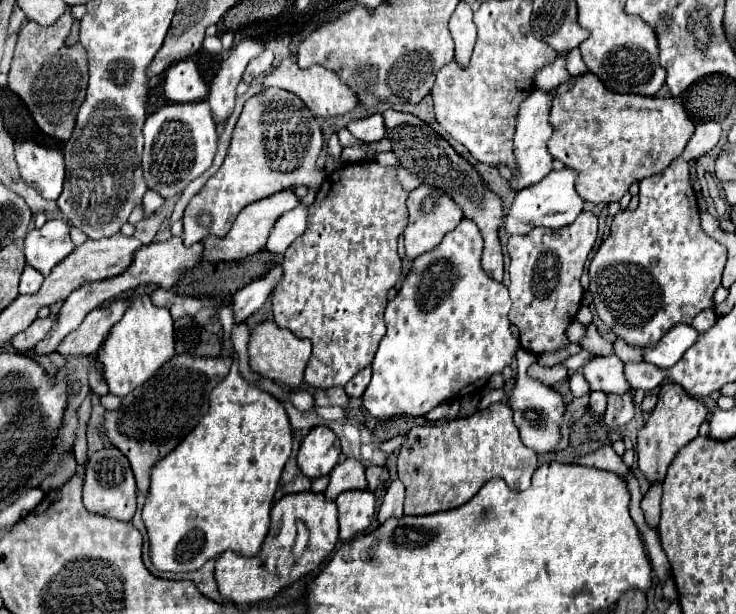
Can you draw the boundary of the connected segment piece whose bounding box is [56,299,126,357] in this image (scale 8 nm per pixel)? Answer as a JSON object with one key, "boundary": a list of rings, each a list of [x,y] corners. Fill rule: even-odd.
{"boundary":[[[116,299],[106,307],[92,309],[84,317],[80,327],[74,329],[72,333],[68,333],[68,337],[64,337],[62,345],[58,345],[56,351],[64,357],[66,355],[94,355],[96,349],[106,339],[112,325],[122,319],[124,307],[126,307],[126,301]]]}

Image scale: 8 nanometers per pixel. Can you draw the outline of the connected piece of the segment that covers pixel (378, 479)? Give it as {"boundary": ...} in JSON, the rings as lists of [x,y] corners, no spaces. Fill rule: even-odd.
{"boundary":[[[376,465],[366,467],[366,481],[368,481],[368,489],[376,491],[382,483],[388,481],[388,469],[386,467],[376,467]]]}

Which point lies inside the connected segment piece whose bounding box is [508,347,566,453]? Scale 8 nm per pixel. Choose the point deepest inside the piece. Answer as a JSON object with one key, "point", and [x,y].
{"point":[538,410]}

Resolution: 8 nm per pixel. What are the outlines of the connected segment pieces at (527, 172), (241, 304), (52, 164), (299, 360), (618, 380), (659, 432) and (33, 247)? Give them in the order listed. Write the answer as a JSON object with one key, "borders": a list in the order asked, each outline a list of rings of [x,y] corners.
{"borders":[[[[532,91],[518,109],[516,119],[516,133],[514,133],[514,157],[516,157],[516,171],[512,173],[508,187],[518,193],[520,189],[526,189],[540,179],[544,179],[552,171],[552,155],[548,153],[548,139],[552,137],[552,125],[548,123],[548,111],[550,111],[552,93],[544,91]]],[[[272,267],[272,271],[266,277],[256,279],[234,293],[232,309],[234,309],[234,323],[236,325],[244,323],[254,311],[258,311],[264,305],[268,295],[272,295],[276,283],[280,283],[280,277],[282,277],[280,267]]],[[[32,141],[16,143],[16,163],[22,181],[36,189],[44,199],[56,201],[64,183],[64,157],[60,149],[36,145]]],[[[262,321],[250,331],[250,341],[248,341],[248,359],[250,359],[250,369],[262,377],[268,377],[284,387],[296,389],[304,383],[304,369],[310,359],[312,345],[308,339],[298,339],[292,331],[278,327],[274,321]]],[[[606,355],[606,357],[596,357],[590,359],[584,367],[582,373],[590,385],[592,391],[606,391],[606,393],[628,393],[628,381],[624,379],[624,363],[616,355]]],[[[666,383],[660,389],[658,395],[658,405],[654,407],[650,419],[646,421],[646,425],[640,429],[638,433],[638,467],[640,471],[646,475],[648,483],[662,483],[666,477],[666,469],[670,465],[670,461],[674,459],[676,451],[686,445],[688,441],[692,441],[694,437],[698,437],[698,429],[704,423],[708,415],[708,409],[702,401],[688,397],[680,385],[676,383]]],[[[50,219],[44,227],[28,231],[24,237],[26,263],[44,277],[50,275],[52,267],[68,257],[72,249],[70,225],[62,219]]]]}

